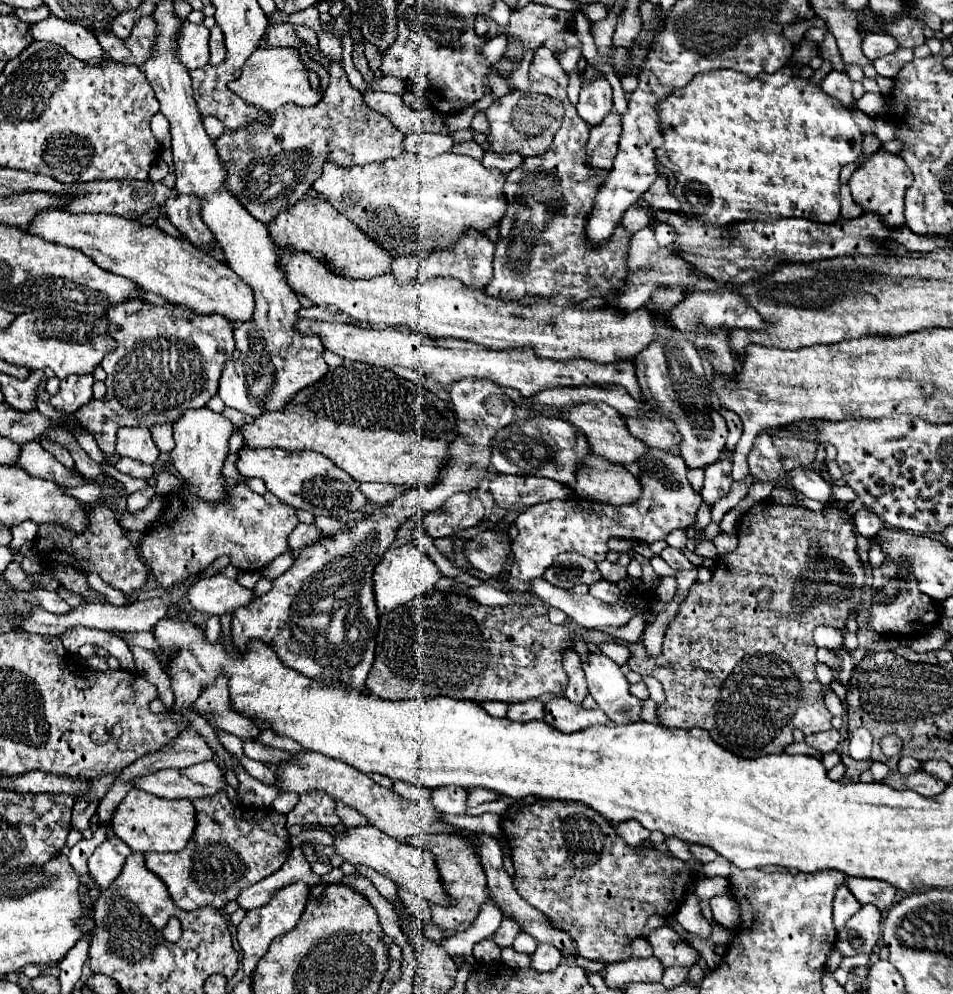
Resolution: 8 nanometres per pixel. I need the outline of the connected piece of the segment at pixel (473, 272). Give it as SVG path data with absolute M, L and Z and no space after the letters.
M465 229L459 241L455 241L447 249L431 251L431 255L423 261L419 269L417 281L427 281L431 277L449 275L449 277L463 281L465 285L471 285L473 289L483 289L483 285L489 285L489 281L493 279L493 253L495 253L495 243L485 233L479 233L477 229Z

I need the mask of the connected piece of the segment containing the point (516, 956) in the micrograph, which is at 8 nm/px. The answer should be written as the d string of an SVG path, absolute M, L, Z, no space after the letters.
M513 947L503 949L501 959L503 959L507 965L511 965L511 967L529 967L529 963L531 963L531 955L519 953L519 951L515 951Z

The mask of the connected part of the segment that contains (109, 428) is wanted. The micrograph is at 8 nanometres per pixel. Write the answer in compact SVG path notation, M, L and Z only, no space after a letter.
M127 301L111 307L105 317L107 329L115 341L115 349L105 355L107 393L103 399L91 399L87 405L71 413L83 429L93 433L99 449L107 459L115 455L115 435L119 427L153 427L157 423L171 423L183 409L197 409L207 405L209 397L217 393L219 373L223 363L233 355L235 339L231 321L225 317L199 317L183 305L151 305L149 301Z

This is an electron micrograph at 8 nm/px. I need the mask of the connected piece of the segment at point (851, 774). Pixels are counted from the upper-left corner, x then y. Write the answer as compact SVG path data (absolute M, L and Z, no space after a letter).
M841 753L841 761L845 763L845 767L847 767L847 773L845 773L845 777L843 777L843 781L859 781L859 775L865 771L865 769L869 769L869 761L855 761L855 759L851 759L851 757L847 757L845 759L845 753Z

